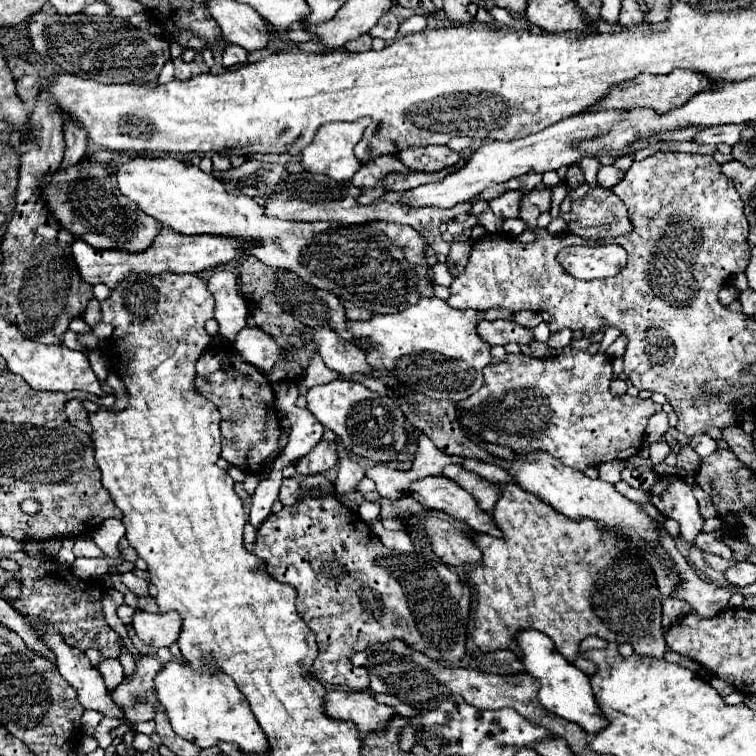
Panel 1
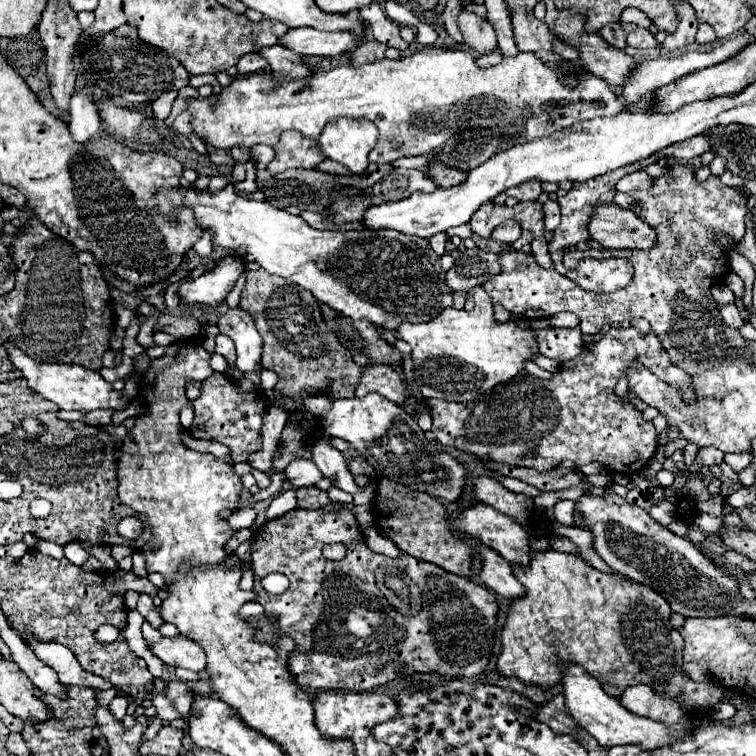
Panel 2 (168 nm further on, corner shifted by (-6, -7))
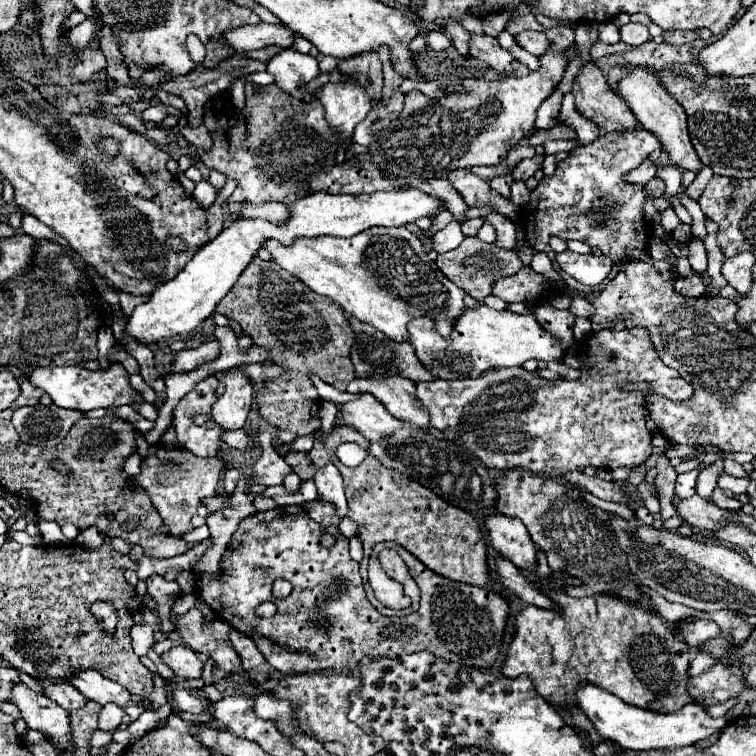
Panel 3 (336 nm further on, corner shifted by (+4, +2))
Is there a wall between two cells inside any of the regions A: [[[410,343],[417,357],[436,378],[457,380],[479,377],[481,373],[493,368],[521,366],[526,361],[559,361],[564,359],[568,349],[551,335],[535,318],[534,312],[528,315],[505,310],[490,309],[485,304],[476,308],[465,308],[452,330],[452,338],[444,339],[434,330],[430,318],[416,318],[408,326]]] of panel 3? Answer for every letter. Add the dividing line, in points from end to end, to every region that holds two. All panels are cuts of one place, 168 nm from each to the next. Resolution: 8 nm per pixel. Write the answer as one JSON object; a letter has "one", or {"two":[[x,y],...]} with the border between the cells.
{"A":"one"}

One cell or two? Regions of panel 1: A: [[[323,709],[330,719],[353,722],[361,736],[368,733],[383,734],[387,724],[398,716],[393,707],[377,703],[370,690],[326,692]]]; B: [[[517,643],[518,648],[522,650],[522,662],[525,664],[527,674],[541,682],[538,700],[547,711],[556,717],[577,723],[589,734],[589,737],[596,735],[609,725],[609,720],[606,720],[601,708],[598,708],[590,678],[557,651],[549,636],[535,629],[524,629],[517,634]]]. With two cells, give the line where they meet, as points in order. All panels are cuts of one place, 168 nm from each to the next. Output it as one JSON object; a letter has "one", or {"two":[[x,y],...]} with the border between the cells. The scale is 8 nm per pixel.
{"A":"one","B":"one"}

